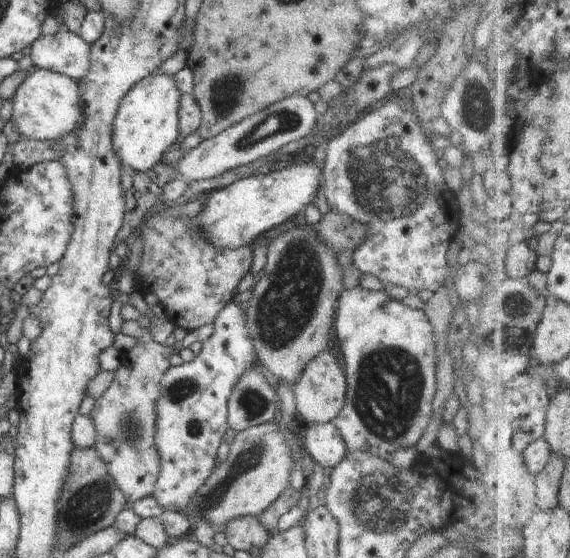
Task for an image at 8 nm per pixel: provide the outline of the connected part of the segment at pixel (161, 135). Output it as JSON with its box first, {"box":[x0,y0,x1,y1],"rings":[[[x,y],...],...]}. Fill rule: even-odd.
{"box":[112,73,181,172],"rings":[[[156,73],[139,81],[123,97],[112,130],[112,145],[122,167],[146,172],[162,160],[180,136],[178,112],[181,91],[173,76]]]}

